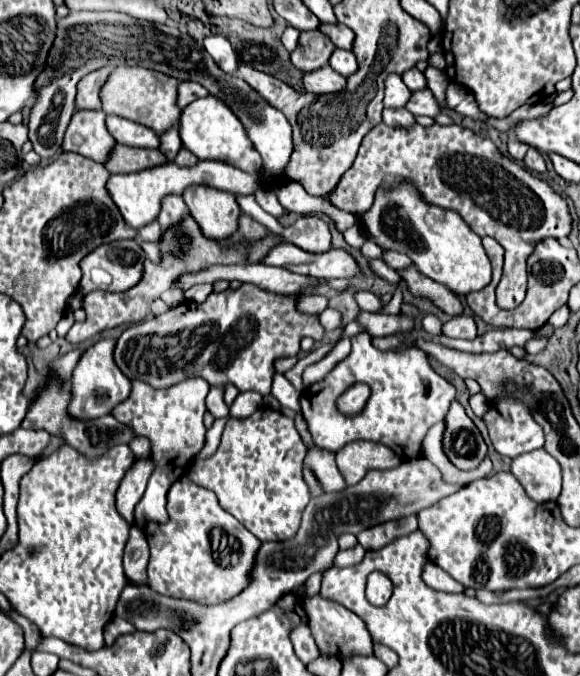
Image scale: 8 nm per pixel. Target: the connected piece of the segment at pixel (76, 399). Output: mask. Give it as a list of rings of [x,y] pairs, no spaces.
[[[98,339],[94,345],[90,345],[82,357],[78,359],[78,365],[72,373],[72,403],[70,413],[80,419],[96,419],[102,415],[108,415],[112,407],[128,397],[130,381],[122,375],[122,371],[114,363],[114,339]]]

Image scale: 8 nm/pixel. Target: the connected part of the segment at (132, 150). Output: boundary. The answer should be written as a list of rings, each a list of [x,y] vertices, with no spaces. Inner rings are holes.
[[[116,143],[104,167],[110,173],[134,173],[160,163],[166,163],[166,159],[164,155],[160,155],[158,149],[136,149],[136,147],[126,147]]]

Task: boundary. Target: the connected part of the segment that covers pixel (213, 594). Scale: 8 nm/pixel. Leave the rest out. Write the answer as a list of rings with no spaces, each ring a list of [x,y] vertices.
[[[186,475],[180,477],[168,493],[168,515],[170,521],[164,525],[146,525],[146,537],[150,545],[148,587],[152,587],[152,591],[174,599],[188,599],[200,605],[218,605],[236,597],[250,585],[256,553],[262,543],[248,529],[244,529],[240,521],[236,521],[220,507],[212,491],[194,485],[192,481],[188,481]]]

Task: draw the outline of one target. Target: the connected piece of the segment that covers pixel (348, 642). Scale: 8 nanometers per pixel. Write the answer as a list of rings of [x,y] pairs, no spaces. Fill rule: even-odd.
[[[320,593],[314,597],[304,597],[302,607],[304,607],[304,613],[308,617],[308,627],[312,631],[312,637],[314,637],[320,651],[336,655],[338,659],[344,659],[352,653],[372,655],[372,637],[370,637],[364,621],[356,613],[342,607],[340,603],[324,599]]]

